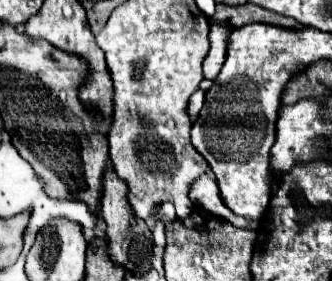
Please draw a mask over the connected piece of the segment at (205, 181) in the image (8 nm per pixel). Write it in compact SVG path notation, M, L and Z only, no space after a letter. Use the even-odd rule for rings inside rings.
M201 174L201 178L197 178L191 186L189 186L189 198L193 204L203 206L205 210L209 210L215 216L225 218L227 222L231 222L235 228L245 228L245 230L257 230L257 222L245 216L237 216L233 214L223 202L221 196L217 192L217 182L211 178L211 174Z

